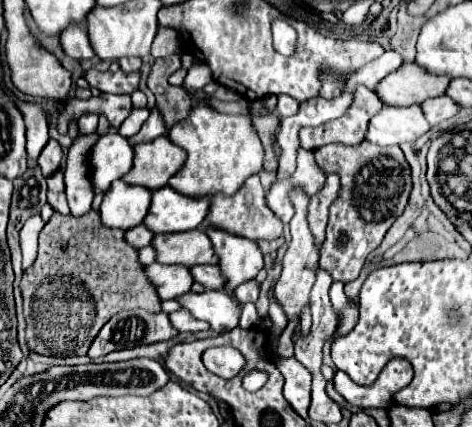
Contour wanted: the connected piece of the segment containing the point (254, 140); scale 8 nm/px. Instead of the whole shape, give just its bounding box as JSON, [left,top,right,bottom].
[169,102,263,196]

